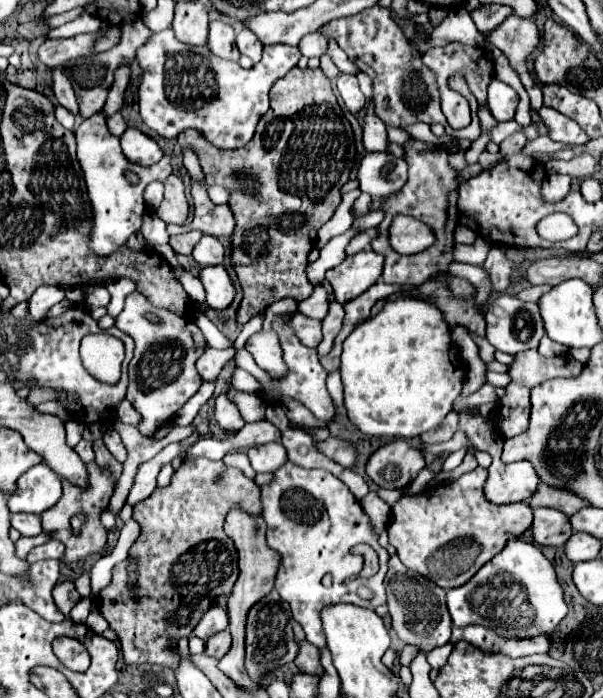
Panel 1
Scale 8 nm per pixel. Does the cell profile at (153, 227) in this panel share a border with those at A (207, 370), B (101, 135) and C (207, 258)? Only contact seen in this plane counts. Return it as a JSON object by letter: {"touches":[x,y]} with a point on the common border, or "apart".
{"A":"apart","B":{"touches":[141,220]},"C":"apart"}

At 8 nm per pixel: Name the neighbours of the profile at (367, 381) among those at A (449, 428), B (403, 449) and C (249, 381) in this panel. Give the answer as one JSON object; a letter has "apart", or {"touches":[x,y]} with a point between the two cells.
{"A":{"touches":[436,427]},"B":{"touches":[402,438]},"C":"apart"}

